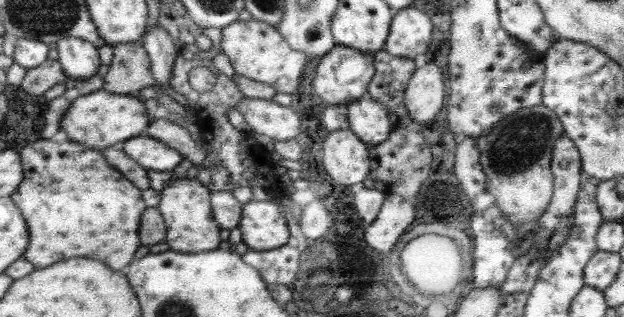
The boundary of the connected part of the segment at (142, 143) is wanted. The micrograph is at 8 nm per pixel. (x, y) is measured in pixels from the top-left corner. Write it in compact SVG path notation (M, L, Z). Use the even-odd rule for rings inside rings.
M142 134L128 138L122 142L120 148L137 164L148 170L175 172L184 161L181 154L172 147Z

